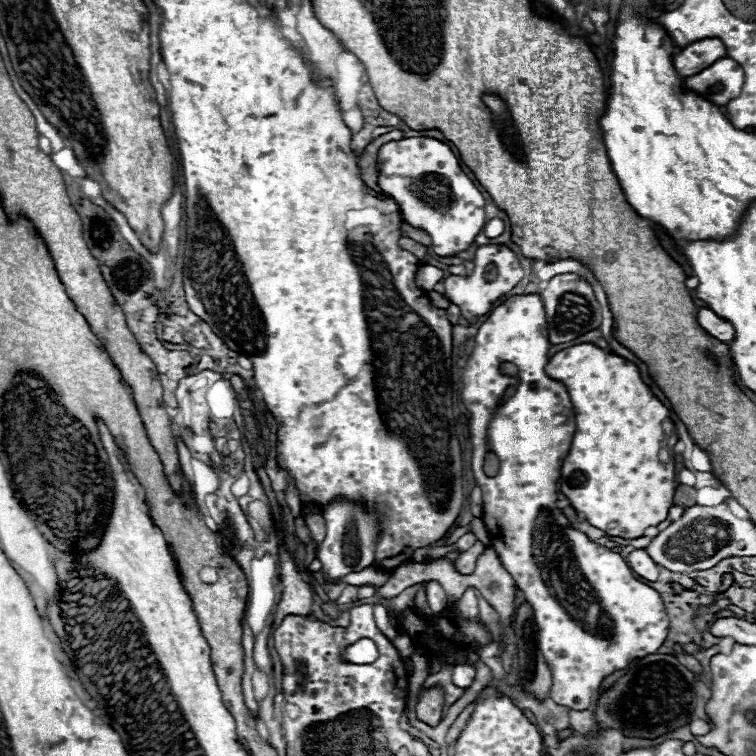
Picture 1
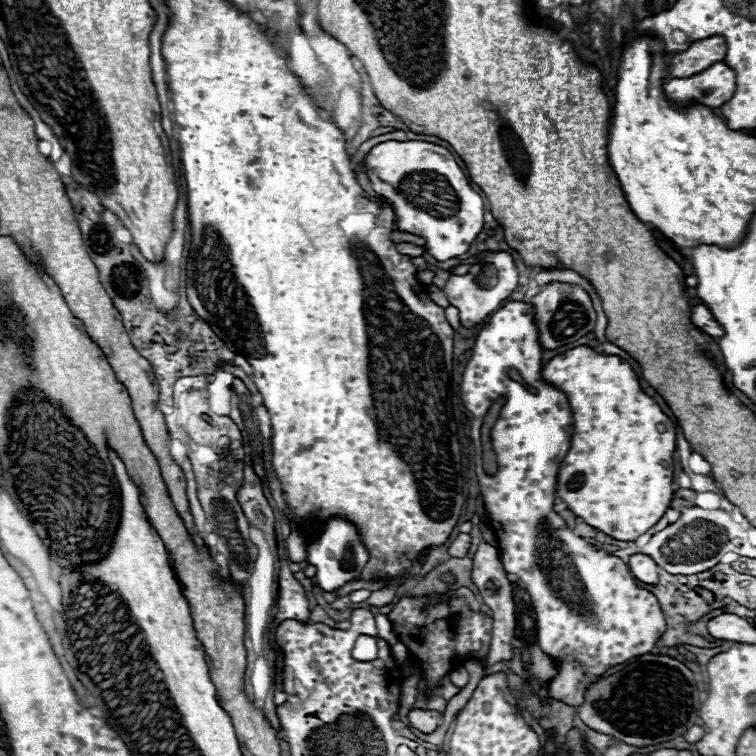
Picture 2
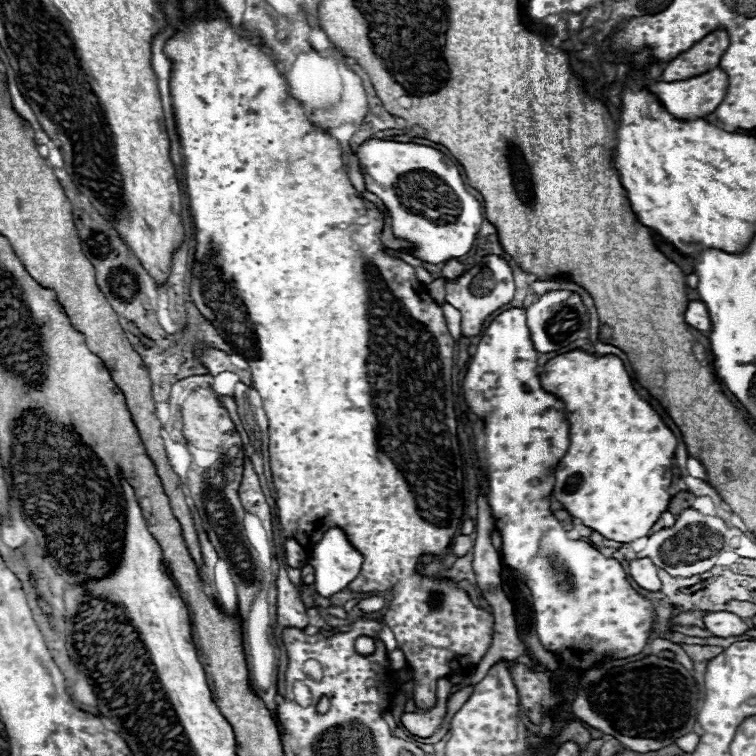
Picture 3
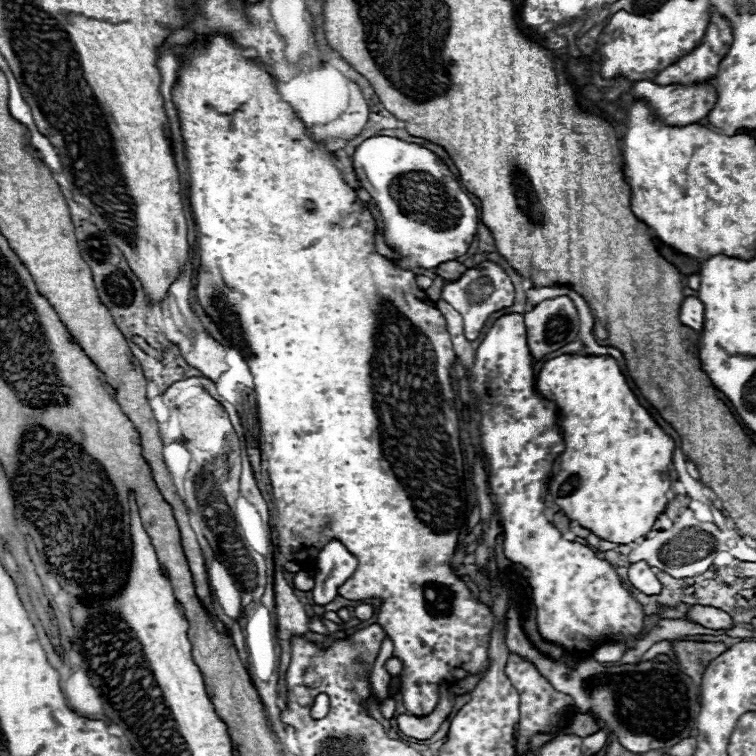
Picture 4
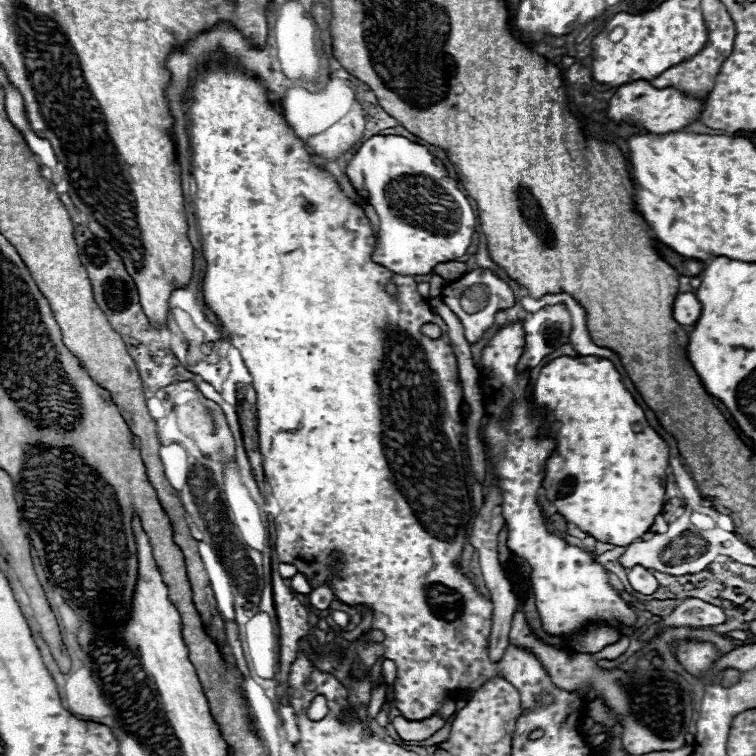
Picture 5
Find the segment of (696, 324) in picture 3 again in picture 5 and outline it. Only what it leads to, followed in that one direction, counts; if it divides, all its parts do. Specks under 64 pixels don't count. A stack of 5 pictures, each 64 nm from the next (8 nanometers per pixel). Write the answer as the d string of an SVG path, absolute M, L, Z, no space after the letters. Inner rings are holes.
M678 292L672 310L674 310L674 318L678 324L692 326L692 324L696 324L702 306L694 292Z

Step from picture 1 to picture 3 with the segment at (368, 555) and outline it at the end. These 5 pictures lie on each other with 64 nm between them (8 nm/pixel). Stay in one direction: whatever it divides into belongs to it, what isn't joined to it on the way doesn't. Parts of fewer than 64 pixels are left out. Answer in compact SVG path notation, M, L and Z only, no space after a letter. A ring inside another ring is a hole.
M330 528L310 556L314 568L314 590L322 598L330 598L352 582L362 566L362 554L350 546L340 528Z

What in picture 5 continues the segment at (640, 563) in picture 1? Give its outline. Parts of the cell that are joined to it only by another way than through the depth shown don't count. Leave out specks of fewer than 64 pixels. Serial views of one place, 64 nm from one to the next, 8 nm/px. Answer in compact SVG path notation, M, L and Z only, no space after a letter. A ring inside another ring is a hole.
M634 566L632 570L628 570L628 580L630 580L632 588L640 594L654 594L658 588L658 582L656 582L652 570L646 570L642 566Z

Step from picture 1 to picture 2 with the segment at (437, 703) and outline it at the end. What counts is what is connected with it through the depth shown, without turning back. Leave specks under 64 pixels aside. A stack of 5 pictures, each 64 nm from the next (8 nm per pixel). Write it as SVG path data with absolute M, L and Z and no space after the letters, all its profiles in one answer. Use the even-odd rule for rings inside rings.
M412 710L408 714L410 726L424 732L424 734L434 732L440 726L440 720L442 720L440 712L434 712L434 710Z

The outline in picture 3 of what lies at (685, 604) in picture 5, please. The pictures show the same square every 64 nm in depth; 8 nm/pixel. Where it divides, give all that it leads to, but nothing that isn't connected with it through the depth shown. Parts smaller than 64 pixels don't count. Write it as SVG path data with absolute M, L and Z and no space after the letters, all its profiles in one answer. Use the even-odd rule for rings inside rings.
M704 612L704 626L714 634L714 636L740 636L748 626L730 612Z

